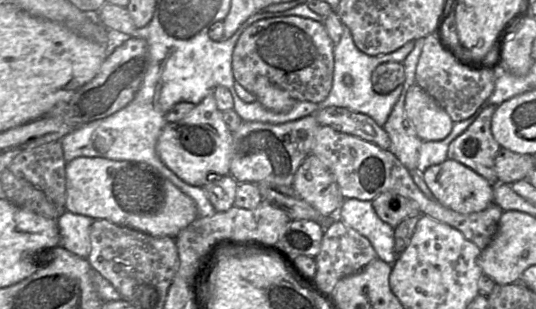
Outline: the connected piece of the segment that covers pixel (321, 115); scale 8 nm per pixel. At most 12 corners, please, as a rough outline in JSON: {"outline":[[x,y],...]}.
{"outline":[[327,107],[314,116],[321,126],[359,137],[383,150],[384,128],[363,113]]}

